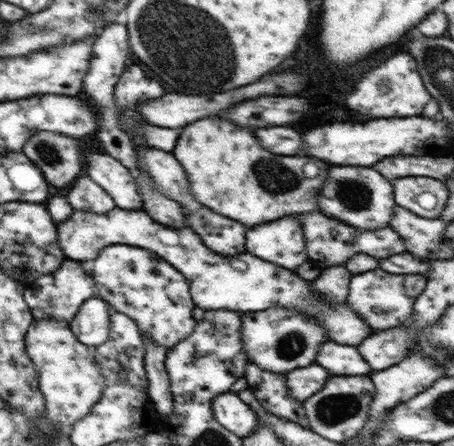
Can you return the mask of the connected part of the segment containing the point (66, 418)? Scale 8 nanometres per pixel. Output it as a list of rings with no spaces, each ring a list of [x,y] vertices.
[[[34,321],[29,326],[24,341],[26,353],[39,373],[39,388],[46,404],[45,414],[51,422],[68,430],[77,420],[85,418],[91,412],[109,382],[97,368],[97,361],[90,347],[77,340],[67,321]]]

